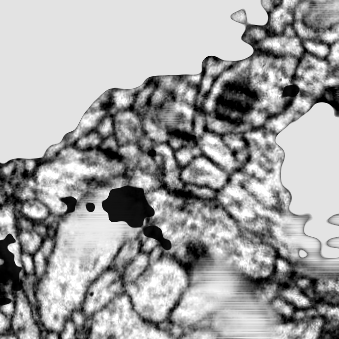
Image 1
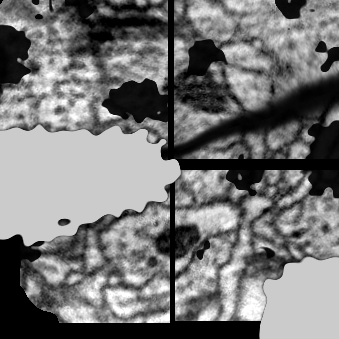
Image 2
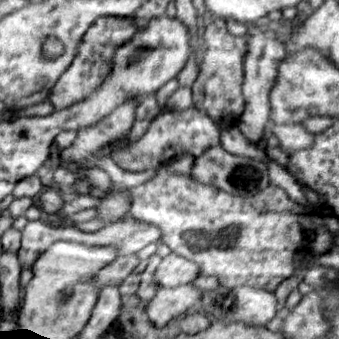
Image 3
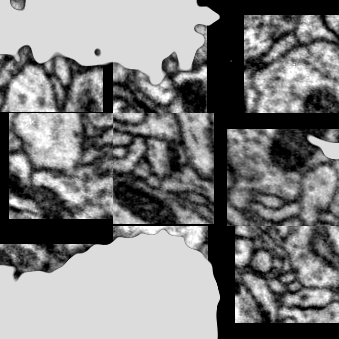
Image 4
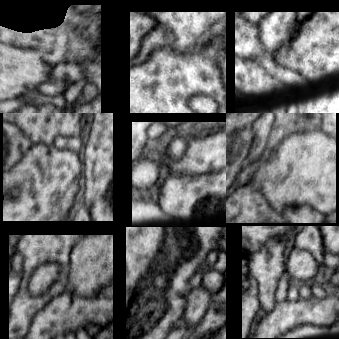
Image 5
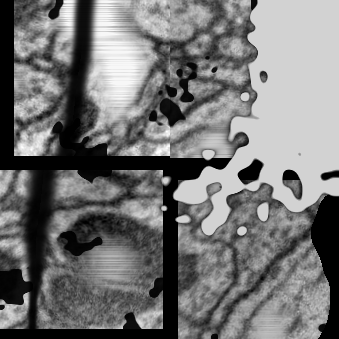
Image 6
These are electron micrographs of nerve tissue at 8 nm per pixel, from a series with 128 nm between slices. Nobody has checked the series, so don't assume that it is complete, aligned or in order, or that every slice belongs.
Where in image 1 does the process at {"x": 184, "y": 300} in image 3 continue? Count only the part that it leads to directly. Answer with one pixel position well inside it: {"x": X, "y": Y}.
{"x": 201, "y": 301}

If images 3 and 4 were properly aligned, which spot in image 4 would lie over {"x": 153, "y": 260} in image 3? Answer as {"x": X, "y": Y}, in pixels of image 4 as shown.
{"x": 308, "y": 197}

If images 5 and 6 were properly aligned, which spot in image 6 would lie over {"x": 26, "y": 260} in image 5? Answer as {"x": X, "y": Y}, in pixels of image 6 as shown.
{"x": 172, "y": 81}

